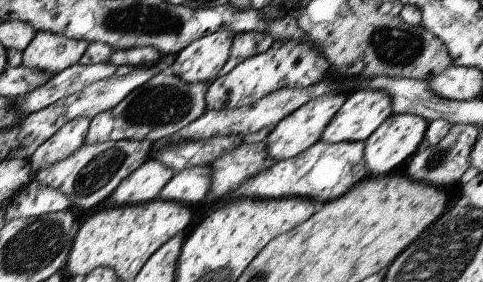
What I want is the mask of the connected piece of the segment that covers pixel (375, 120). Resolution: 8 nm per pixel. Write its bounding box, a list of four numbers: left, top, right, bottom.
[321,89,393,143]

